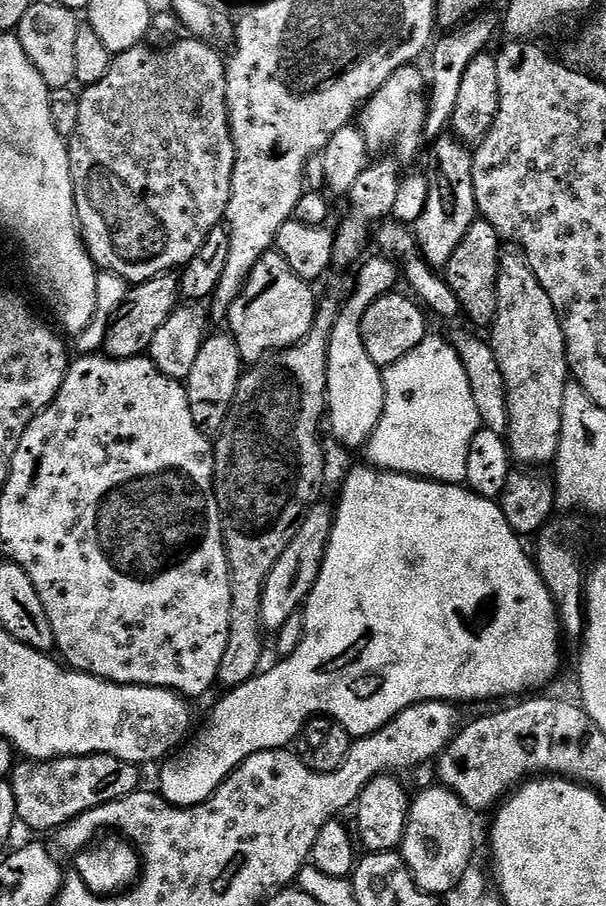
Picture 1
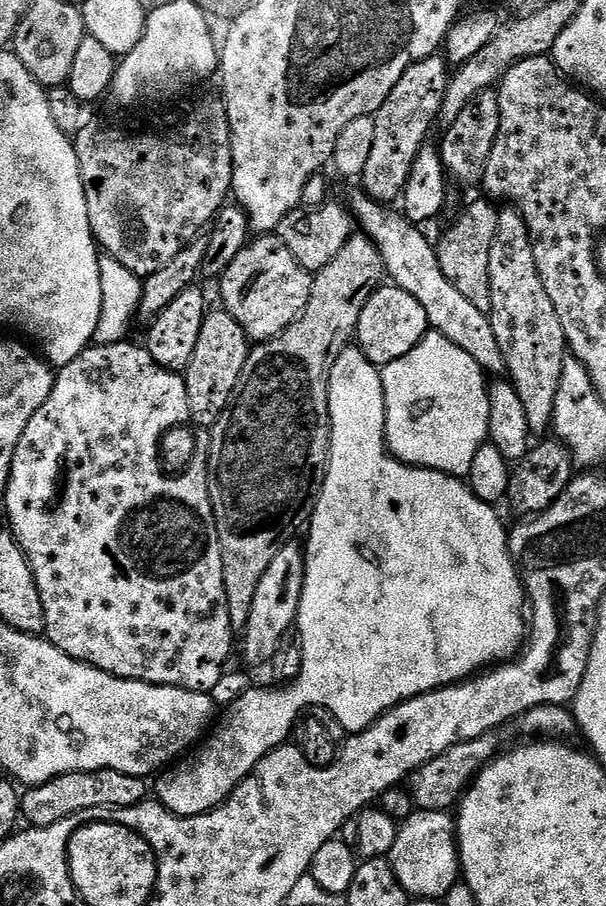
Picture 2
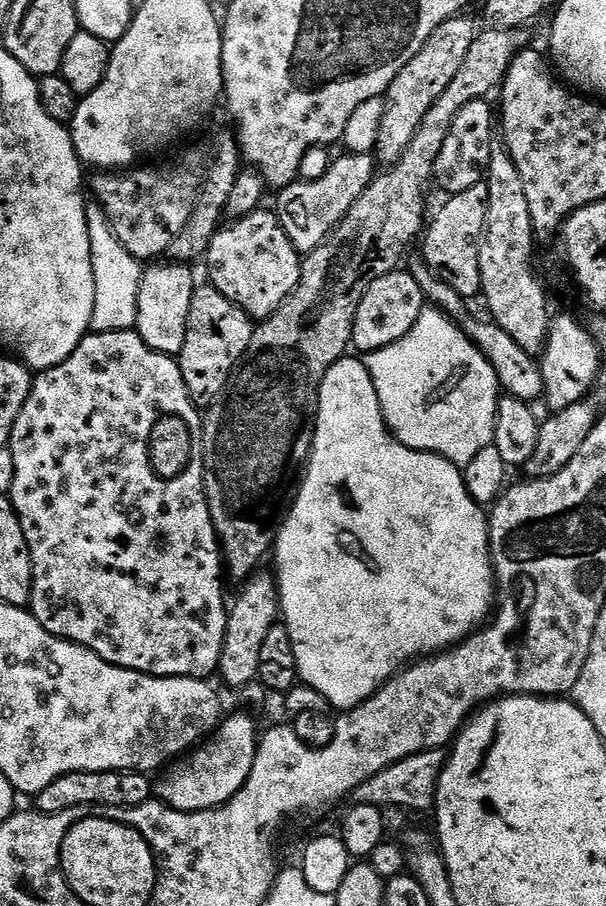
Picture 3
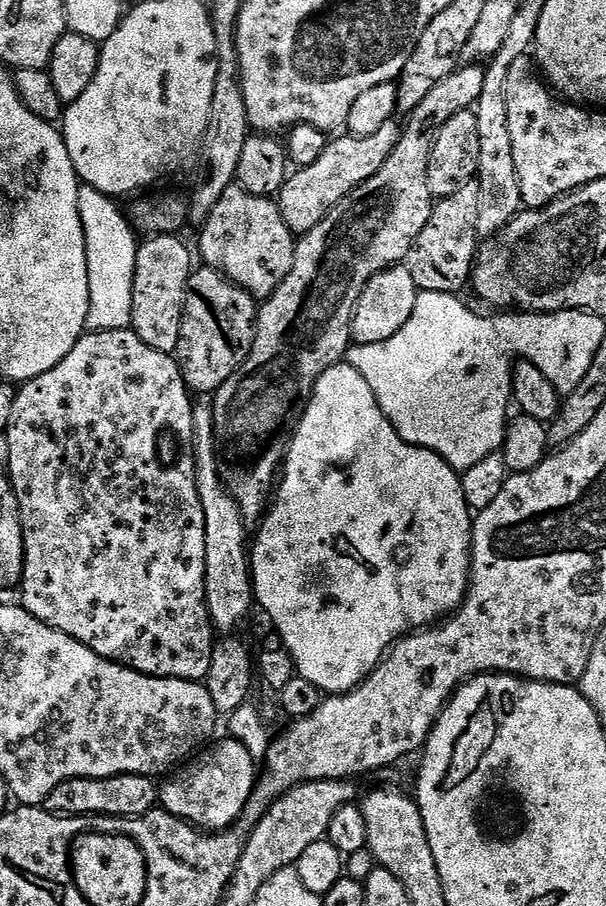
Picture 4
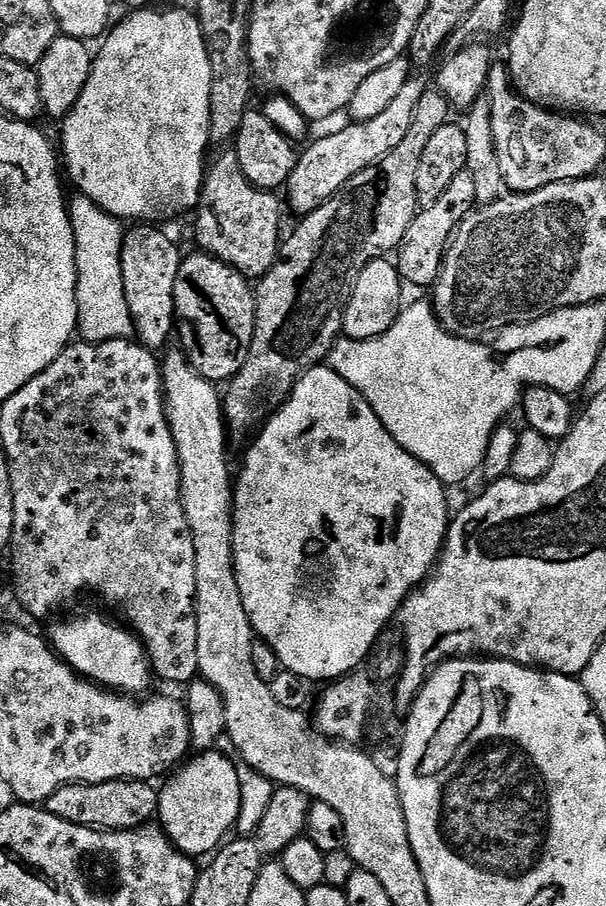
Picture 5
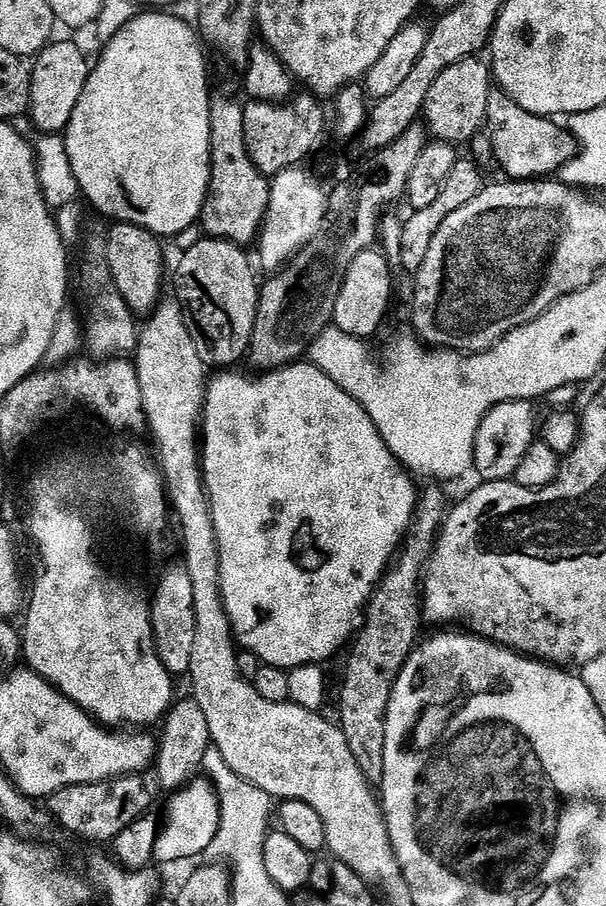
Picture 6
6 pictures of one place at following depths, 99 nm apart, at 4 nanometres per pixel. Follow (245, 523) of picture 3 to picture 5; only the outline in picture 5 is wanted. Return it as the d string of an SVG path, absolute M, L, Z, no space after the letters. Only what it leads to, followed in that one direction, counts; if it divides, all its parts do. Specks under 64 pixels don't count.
M425 91L422 102L418 104L414 126L410 134L406 134L402 146L396 148L394 155L380 161L375 168L368 168L358 174L339 196L327 200L318 210L307 213L301 219L304 221L293 230L292 237L283 241L280 259L272 271L259 277L254 288L256 333L252 339L252 354L242 370L238 370L238 374L227 381L226 388L229 388L229 392L225 391L222 396L224 423L233 437L244 436L252 431L255 433L292 395L297 380L311 368L327 361L328 353L337 340L341 339L346 306L358 282L358 274L362 274L362 270L370 262L395 253L406 238L406 230L410 230L414 222L422 204L418 178L420 159L431 135L449 123L448 110L450 111L450 101L443 92Z

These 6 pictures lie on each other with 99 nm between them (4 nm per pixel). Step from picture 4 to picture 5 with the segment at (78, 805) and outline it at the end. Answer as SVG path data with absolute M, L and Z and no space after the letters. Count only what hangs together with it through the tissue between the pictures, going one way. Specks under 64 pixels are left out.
M107 780L97 784L67 784L62 786L46 802L50 814L66 818L78 826L121 832L131 828L143 828L156 816L160 801L159 791L147 780Z

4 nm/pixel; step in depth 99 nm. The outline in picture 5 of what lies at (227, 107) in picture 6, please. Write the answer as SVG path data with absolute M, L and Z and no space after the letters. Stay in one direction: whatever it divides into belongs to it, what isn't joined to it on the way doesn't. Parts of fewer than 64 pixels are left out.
M224 150L216 161L211 161L204 178L204 188L200 191L202 203L199 205L196 216L196 240L201 249L209 256L217 256L218 259L236 268L249 278L259 278L271 272L277 260L280 259L282 247L282 235L280 236L280 200L275 191L256 188L246 178L246 174L240 165L240 159L235 151Z

